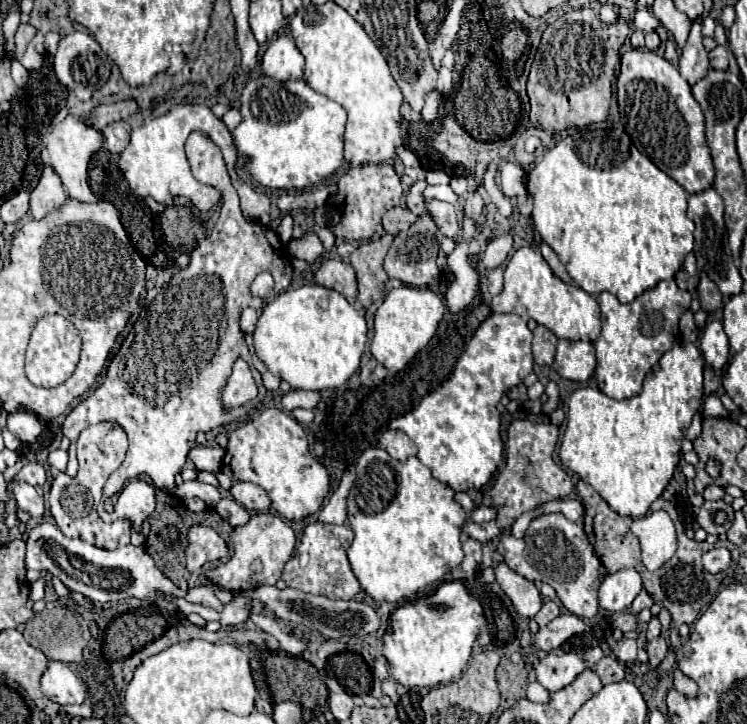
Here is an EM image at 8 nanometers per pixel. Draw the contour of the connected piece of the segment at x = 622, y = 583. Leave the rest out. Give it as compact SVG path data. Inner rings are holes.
M621 569L611 573L599 585L599 609L609 613L627 611L641 589L641 575L635 569Z

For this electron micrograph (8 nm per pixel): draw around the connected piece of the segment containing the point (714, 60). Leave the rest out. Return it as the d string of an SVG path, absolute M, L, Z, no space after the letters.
M717 45L713 51L709 51L709 65L713 69L727 69L728 68L728 52L723 45Z

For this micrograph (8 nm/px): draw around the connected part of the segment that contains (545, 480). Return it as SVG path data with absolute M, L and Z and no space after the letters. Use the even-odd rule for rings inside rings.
M517 419L509 425L507 431L507 463L501 475L497 477L495 485L483 493L483 504L486 507L494 507L497 516L487 523L469 523L465 525L465 533L481 543L491 541L493 537L501 535L505 529L509 529L519 515L547 503L547 501L559 501L567 497L573 491L571 477L565 473L561 465L553 461L553 447L559 439L559 427L551 423L535 423L529 419Z

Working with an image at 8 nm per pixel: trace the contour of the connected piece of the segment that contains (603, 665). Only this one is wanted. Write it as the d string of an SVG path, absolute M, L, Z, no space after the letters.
M603 657L597 665L595 665L595 673L599 675L599 679L603 681L603 685L615 683L615 681L623 681L625 679L625 671L623 667L617 663L617 659L613 657Z

